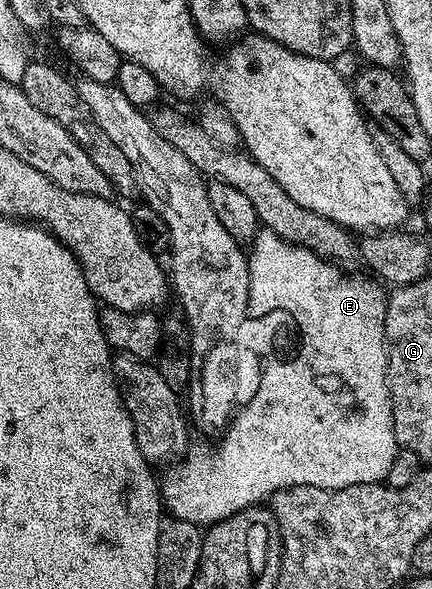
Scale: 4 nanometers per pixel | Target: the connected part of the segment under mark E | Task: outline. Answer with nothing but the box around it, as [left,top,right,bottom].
[161,229,401,525]

